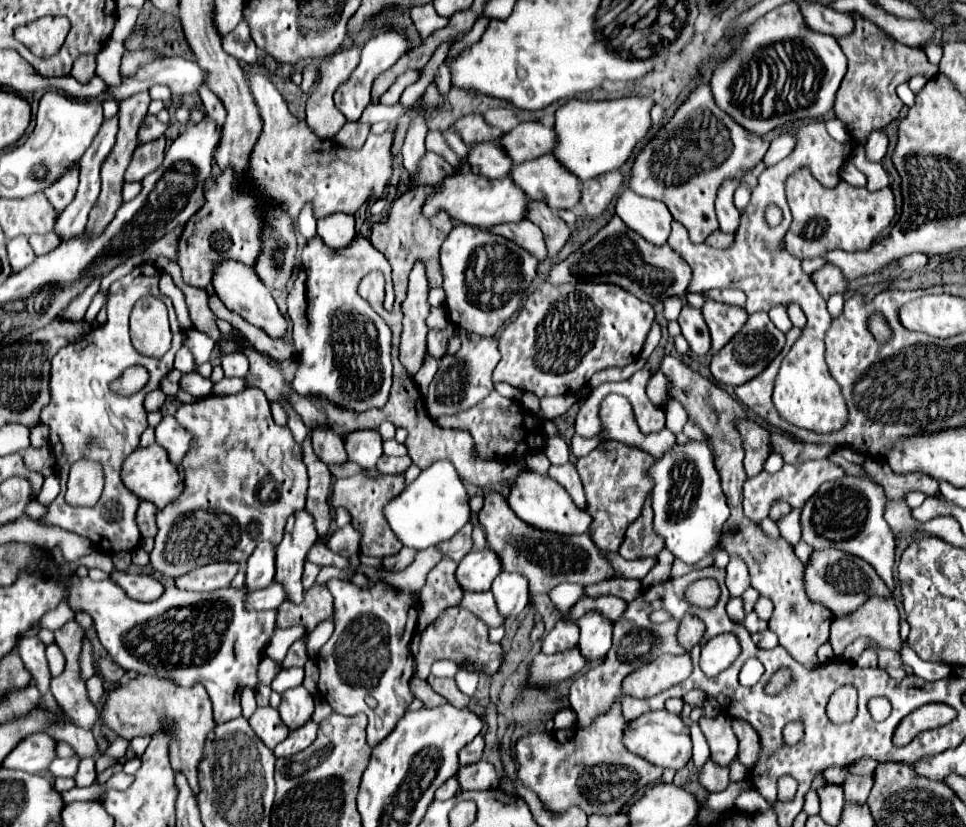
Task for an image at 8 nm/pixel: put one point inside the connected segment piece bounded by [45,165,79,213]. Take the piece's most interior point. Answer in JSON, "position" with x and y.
{"position":[63,192]}

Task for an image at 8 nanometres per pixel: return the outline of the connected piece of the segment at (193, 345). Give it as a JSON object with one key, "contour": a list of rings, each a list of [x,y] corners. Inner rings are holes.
{"contour":[[[185,333],[185,345],[195,353],[197,363],[202,364],[209,361],[209,353],[213,349],[213,341],[203,333]]]}

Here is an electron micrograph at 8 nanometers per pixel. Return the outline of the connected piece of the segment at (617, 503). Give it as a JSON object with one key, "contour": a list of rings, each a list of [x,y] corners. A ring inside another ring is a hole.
{"contour":[[[603,441],[597,449],[593,449],[589,455],[577,459],[577,471],[581,475],[581,481],[585,485],[587,495],[587,513],[593,517],[593,525],[589,529],[589,535],[593,543],[599,549],[605,551],[617,551],[625,529],[629,523],[633,523],[643,507],[643,501],[647,493],[653,489],[653,479],[649,477],[649,467],[655,465],[655,457],[645,453],[639,447],[629,447],[625,443],[615,441]],[[617,447],[617,457],[615,457]]]}

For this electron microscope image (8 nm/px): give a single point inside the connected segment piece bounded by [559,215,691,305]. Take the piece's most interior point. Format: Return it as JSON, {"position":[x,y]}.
{"position":[617,254]}

